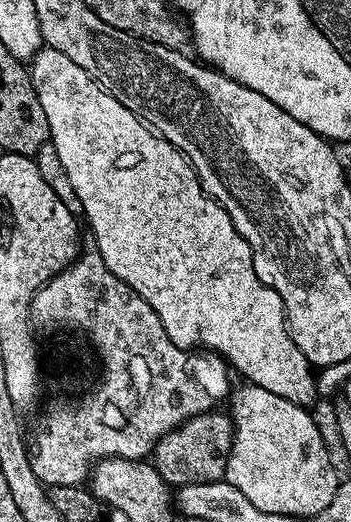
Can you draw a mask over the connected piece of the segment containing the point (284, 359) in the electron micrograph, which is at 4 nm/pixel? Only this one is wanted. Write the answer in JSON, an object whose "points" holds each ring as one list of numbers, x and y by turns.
{"points":[[48,45,42,46,31,60,31,74,33,88,39,97,39,105,43,105,43,113,47,113,50,140,59,153,59,161,63,161,63,169,67,169,67,177,81,202,81,211,89,218,89,223,93,226,93,239,97,242,94,243,95,249,103,257,107,269,111,273,115,273,115,277,123,280,135,293,139,293,151,305,151,309,155,309,155,313,159,315,159,320,170,335,171,341,177,343,178,347,188,349,202,345,208,350,217,352,221,358,227,361,228,366,234,372,235,370,242,371,249,378,246,380,252,386,267,389,292,403,298,403,300,407,312,408,313,398,318,398,319,395,315,371,309,358,299,349,299,345,295,345,293,336,289,334,289,324,285,321,283,301,279,297,279,293,275,293,275,289,271,289,266,283,259,281,253,268,253,254,247,241,237,232,233,219,221,208,221,204,205,192,200,179,197,178,197,172,189,164,189,160,176,147,172,147,168,141,150,130,146,124,141,122,139,116,131,113,131,109,127,109,127,105,119,102,110,91,105,90,97,80,92,79,82,67,75,65,75,61,71,61,71,57,67,57,67,53,59,53,59,49]]}

